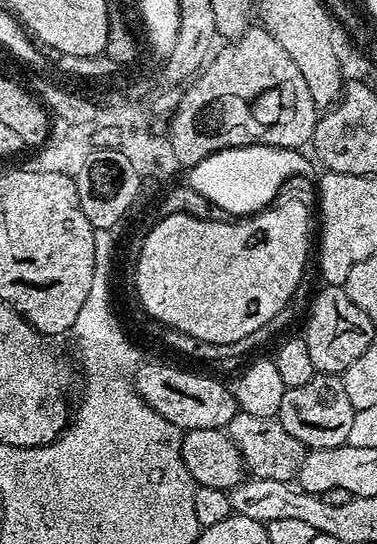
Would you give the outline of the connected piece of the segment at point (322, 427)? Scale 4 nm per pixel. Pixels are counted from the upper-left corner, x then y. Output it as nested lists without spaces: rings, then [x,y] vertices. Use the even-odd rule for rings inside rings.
[[[317,373],[310,383],[302,383],[302,387],[287,387],[282,395],[282,407],[278,420],[298,443],[308,449],[329,449],[348,444],[350,423],[354,423],[355,407],[346,395],[346,387],[342,387],[342,379],[335,373]]]

